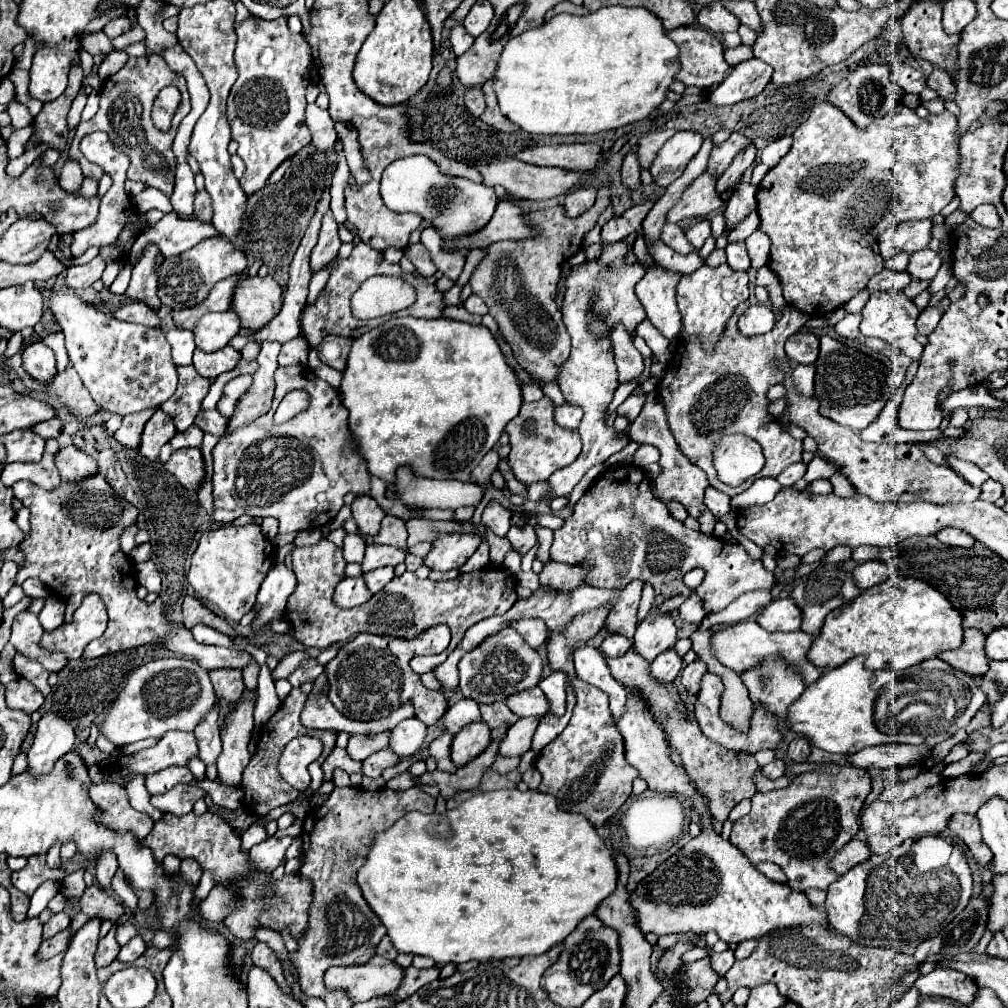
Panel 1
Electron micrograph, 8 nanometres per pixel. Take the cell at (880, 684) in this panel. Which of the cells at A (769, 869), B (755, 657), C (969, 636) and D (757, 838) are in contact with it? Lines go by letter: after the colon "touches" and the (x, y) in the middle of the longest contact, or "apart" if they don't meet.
A: apart
B: touches (816, 679)
C: touches (954, 667)
D: touches (858, 767)

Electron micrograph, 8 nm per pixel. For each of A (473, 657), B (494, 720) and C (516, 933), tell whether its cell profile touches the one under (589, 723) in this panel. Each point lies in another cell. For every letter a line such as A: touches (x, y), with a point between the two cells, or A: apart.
A: apart
B: apart
C: touches (565, 810)

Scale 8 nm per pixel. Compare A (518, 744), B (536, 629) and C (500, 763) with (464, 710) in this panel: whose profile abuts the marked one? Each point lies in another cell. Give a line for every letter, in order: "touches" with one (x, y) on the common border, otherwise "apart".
A: apart
B: apart
C: apart

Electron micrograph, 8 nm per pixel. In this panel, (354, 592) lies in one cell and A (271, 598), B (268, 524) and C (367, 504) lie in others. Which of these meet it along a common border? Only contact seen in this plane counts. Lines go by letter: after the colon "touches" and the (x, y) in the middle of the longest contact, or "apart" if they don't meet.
A: apart
B: apart
C: apart

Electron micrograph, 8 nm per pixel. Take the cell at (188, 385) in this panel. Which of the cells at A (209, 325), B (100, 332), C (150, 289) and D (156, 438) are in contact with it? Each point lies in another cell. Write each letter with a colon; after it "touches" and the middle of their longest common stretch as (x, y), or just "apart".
A: apart
B: touches (176, 387)
C: apart
D: touches (171, 417)

